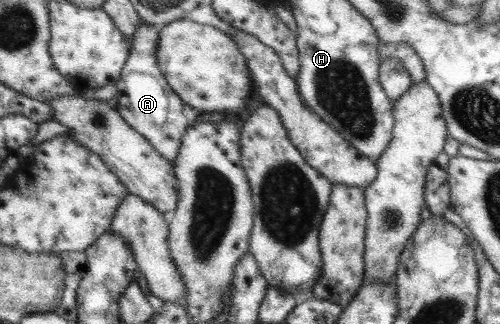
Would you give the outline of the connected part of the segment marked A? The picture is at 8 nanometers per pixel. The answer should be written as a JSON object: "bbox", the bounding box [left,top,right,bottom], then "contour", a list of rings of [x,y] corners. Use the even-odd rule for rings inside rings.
{"bbox":[115,20,190,163],"contour":[[[141,20],[136,33],[133,35],[131,50],[121,71],[121,79],[116,88],[121,92],[115,101],[119,115],[138,133],[143,135],[165,160],[173,163],[177,158],[182,136],[190,124],[188,109],[183,101],[174,93],[162,75],[156,61],[156,48],[159,26]]]}

